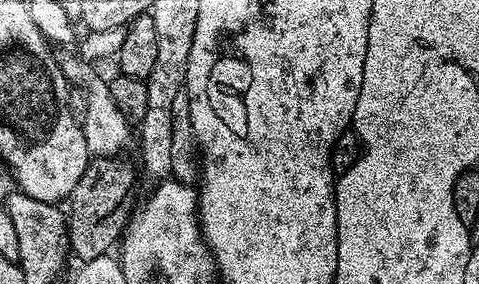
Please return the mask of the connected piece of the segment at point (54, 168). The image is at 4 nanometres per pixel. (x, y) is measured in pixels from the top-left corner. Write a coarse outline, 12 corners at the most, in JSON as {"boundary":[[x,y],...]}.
{"boundary":[[69,106],[50,130],[19,145],[17,186],[58,205],[92,156]]}

